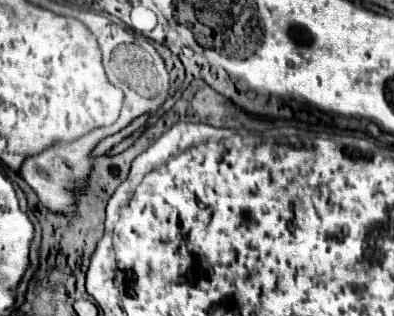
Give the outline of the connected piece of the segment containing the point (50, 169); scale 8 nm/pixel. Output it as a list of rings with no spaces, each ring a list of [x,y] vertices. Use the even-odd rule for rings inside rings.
[[[122,113],[118,117],[118,121],[114,125],[110,125],[110,127],[96,127],[90,133],[86,133],[86,135],[82,135],[82,137],[70,141],[70,143],[68,141],[64,141],[64,143],[56,141],[54,145],[46,147],[42,153],[26,157],[24,163],[20,165],[20,177],[38,193],[40,201],[48,209],[58,211],[58,213],[72,213],[74,211],[74,193],[72,193],[72,189],[76,187],[76,181],[82,183],[86,179],[88,171],[90,171],[90,151],[92,151],[92,147],[100,139],[104,139],[108,135],[114,135],[116,131],[124,129],[132,119],[134,119],[132,115]]]

